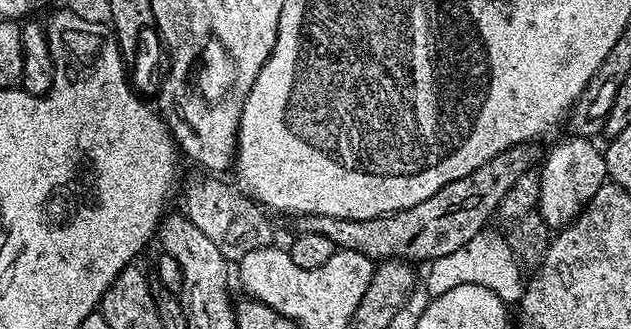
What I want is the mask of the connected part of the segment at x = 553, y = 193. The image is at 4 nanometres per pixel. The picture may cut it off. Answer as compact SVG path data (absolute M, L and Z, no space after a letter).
M567 137L567 140L564 143L559 143L555 148L552 149L551 152L547 155L547 179L545 175L545 185L540 186L539 189L539 201L537 204L537 213L541 216L544 222L547 223L548 227L551 229L562 229L567 226L569 223L575 222L575 217L580 215L583 212L584 207L586 207L587 203L591 200L592 197L597 193L597 189L601 189L603 184L608 182L609 176L607 174L607 160L605 158L604 152L602 150L599 151L594 147L594 142L591 139L580 139L578 137Z

